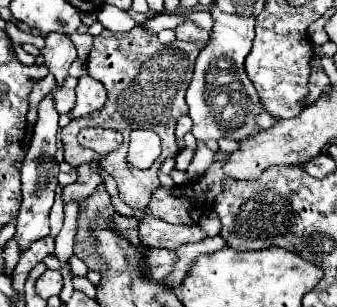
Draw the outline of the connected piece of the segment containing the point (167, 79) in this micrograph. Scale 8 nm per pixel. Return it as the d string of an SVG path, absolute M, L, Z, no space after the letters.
M136 25L128 33L110 33L102 31L94 43L92 51L88 55L88 75L98 79L106 91L108 101L100 113L94 113L92 117L82 117L80 121L70 121L62 131L62 143L64 143L64 161L72 167L78 167L82 163L88 163L88 149L84 149L76 135L84 127L104 127L104 129L116 129L122 135L130 133L132 129L150 129L160 135L162 139L162 155L158 161L148 169L154 171L148 177L154 177L162 165L162 161L170 155L178 153L176 137L174 137L174 121L188 113L186 105L186 87L192 77L194 61L204 45L190 45L186 41L172 41L168 45L160 43L156 33L150 33L142 29L142 25Z

